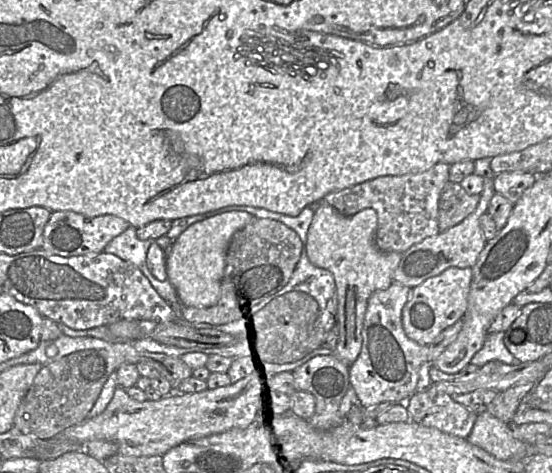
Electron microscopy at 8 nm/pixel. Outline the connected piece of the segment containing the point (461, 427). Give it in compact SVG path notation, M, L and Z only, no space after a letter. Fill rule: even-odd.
M428 388L416 391L406 401L406 407L412 421L460 438L468 437L478 416L477 413L455 402L450 395L439 394Z

